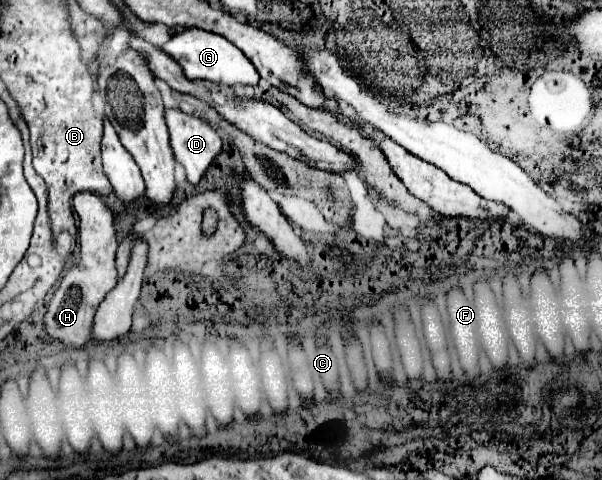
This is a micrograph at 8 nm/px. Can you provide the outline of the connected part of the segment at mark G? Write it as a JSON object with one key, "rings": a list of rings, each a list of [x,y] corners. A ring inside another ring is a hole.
{"rings":[[[195,26],[181,28],[175,36],[171,36],[171,40],[163,44],[163,52],[181,64],[187,78],[203,78],[203,80],[211,80],[211,82],[223,82],[229,88],[237,82],[241,82],[241,84],[257,84],[259,82],[257,70],[253,70],[253,64],[249,62],[249,58],[245,58],[245,54],[241,54],[241,50],[237,50],[237,46],[233,46],[229,40],[225,40],[217,34],[197,30]]]}

